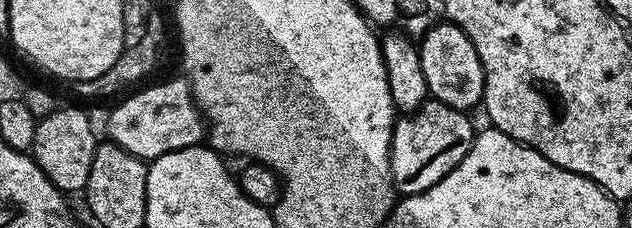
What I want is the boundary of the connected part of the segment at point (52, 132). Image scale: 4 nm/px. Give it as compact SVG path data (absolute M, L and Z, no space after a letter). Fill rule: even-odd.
M62 106L59 110L52 110L38 118L32 157L57 190L73 196L77 190L78 193L85 191L88 172L92 172L92 160L100 142L99 139L94 139L94 126L80 107Z

